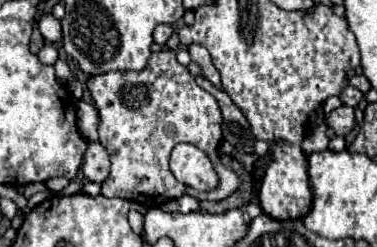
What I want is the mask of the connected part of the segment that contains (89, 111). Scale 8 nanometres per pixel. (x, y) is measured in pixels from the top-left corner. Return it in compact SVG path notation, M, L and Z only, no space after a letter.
M79 100L79 104L77 104L77 124L79 124L79 130L83 132L83 138L87 142L99 140L99 112L97 112L93 102Z

